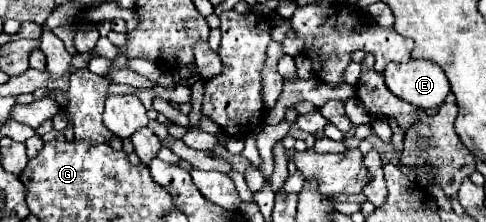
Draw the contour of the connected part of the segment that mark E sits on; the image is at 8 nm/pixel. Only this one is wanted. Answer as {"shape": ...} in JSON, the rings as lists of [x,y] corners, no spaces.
{"shape":[[[410,59],[402,65],[388,65],[384,71],[386,87],[400,99],[418,109],[434,109],[444,103],[450,83],[444,71],[430,61]]]}

